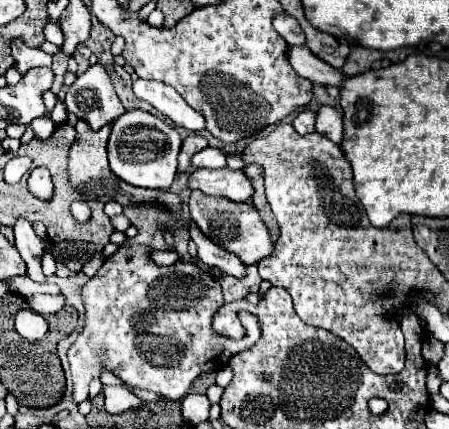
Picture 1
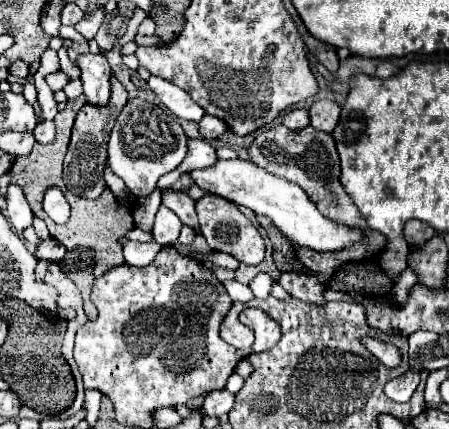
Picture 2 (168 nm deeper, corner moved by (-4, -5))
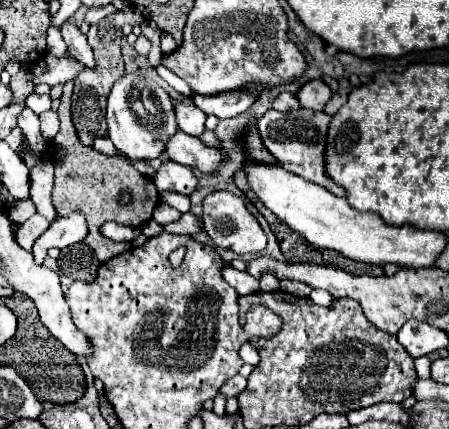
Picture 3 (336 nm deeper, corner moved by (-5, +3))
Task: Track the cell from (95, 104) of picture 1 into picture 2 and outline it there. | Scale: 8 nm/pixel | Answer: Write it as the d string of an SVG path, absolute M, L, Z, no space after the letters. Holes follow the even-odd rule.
M83 54L77 64L81 68L85 102L105 106L111 96L111 66L107 58L103 54Z

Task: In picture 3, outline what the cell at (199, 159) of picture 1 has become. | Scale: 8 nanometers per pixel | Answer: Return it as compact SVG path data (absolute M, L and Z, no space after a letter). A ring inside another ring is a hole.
M176 102L176 122L178 128L190 136L200 136L204 132L204 122L206 122L206 114L196 108L192 102Z

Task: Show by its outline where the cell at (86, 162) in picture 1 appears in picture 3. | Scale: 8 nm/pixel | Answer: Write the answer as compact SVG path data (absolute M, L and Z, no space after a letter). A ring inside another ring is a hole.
M124 8L118 14L112 14L104 20L100 20L98 24L90 26L88 32L88 42L94 50L94 60L96 60L96 68L82 68L78 72L78 76L74 78L74 94L72 94L72 122L78 130L78 136L84 144L92 144L92 138L96 136L106 136L106 116L104 116L104 108L106 108L106 96L112 88L112 84L124 74L124 60L120 54L120 40L122 40L122 30L120 26L126 22L142 22L142 14L136 8Z

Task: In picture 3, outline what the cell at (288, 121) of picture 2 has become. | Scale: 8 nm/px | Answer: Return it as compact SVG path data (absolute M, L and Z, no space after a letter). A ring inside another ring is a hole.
M280 92L280 94L276 96L276 100L272 102L272 108L280 110L280 112L288 112L288 110L298 110L300 104L298 104L298 100L296 100L294 94L290 94L290 92Z

